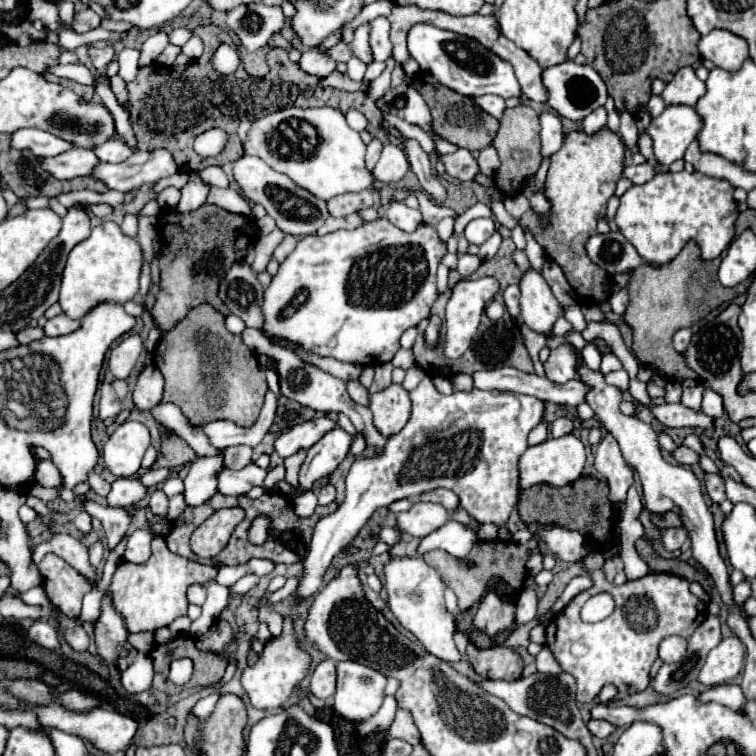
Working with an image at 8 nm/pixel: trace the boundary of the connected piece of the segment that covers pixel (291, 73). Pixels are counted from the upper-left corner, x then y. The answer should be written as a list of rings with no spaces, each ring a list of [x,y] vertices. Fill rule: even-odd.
[[[217,25],[197,27],[193,33],[203,39],[205,49],[203,49],[203,55],[199,59],[195,59],[191,65],[187,65],[185,71],[179,73],[173,67],[161,67],[159,63],[153,63],[149,67],[141,67],[137,79],[127,85],[129,101],[131,101],[129,121],[131,121],[135,135],[137,135],[137,141],[139,141],[137,149],[141,149],[141,151],[167,149],[173,155],[175,163],[179,165],[179,171],[195,173],[195,171],[201,171],[209,165],[223,167],[227,163],[237,161],[239,159],[237,125],[239,125],[243,113],[247,115],[247,119],[253,121],[253,119],[259,119],[267,113],[273,113],[273,111],[279,111],[285,107],[307,109],[307,107],[329,105],[329,107],[341,109],[343,113],[347,109],[355,107],[369,119],[369,123],[373,127],[381,127],[383,115],[377,113],[377,105],[363,91],[345,93],[345,91],[337,91],[337,89],[317,89],[311,99],[305,99],[303,87],[315,85],[319,79],[301,71],[297,67],[297,63],[293,63],[287,57],[285,49],[275,47],[267,53],[269,73],[261,79],[247,75],[243,65],[239,65],[239,69],[231,75],[219,75],[211,65],[211,57],[221,43],[235,45],[231,35],[223,29],[219,29]],[[213,127],[225,129],[229,133],[229,145],[217,157],[201,157],[193,151],[193,141],[197,135],[201,135],[203,131],[209,131]]]

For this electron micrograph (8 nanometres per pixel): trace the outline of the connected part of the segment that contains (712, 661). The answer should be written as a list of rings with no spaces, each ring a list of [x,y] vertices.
[[[735,635],[727,637],[715,649],[709,651],[707,661],[701,667],[697,681],[707,687],[729,683],[731,679],[735,679],[741,673],[743,661],[745,661],[743,643]]]

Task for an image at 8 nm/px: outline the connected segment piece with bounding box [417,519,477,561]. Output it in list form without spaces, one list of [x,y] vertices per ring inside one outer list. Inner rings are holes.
[[[455,519],[447,521],[443,527],[439,527],[437,531],[433,531],[431,535],[427,535],[425,539],[421,539],[419,545],[419,555],[431,551],[431,549],[443,549],[447,551],[451,557],[455,559],[467,559],[467,555],[471,553],[471,547],[477,543],[477,535],[469,525],[463,525]]]

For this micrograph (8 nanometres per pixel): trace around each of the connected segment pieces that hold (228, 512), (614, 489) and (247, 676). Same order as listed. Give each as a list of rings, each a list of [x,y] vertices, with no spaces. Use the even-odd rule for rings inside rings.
[[[241,507],[219,509],[191,535],[191,549],[199,557],[217,557],[227,545],[233,529],[241,523],[245,511]]]
[[[605,435],[595,453],[595,469],[607,479],[609,499],[625,501],[627,489],[633,485],[633,469],[625,463],[615,437]]]
[[[285,617],[283,619],[283,631],[279,637],[271,637],[263,651],[259,653],[257,661],[253,665],[247,665],[241,673],[241,685],[249,695],[249,701],[255,709],[279,709],[297,689],[297,685],[305,679],[309,673],[311,655],[299,645],[295,637],[295,619]]]

